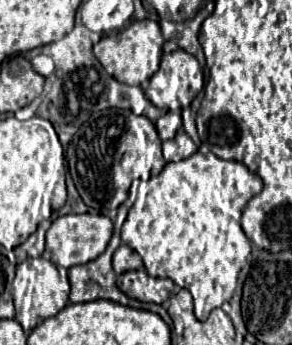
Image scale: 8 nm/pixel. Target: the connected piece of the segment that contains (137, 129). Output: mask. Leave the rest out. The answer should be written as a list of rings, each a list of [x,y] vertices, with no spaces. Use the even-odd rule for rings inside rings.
[[[122,109],[92,113],[90,119],[76,131],[66,149],[68,169],[82,201],[98,211],[118,209],[128,199],[128,189],[134,179],[147,181],[158,175],[166,164],[162,155],[162,141],[154,123],[148,117],[128,113],[126,127],[122,131],[122,117]]]

